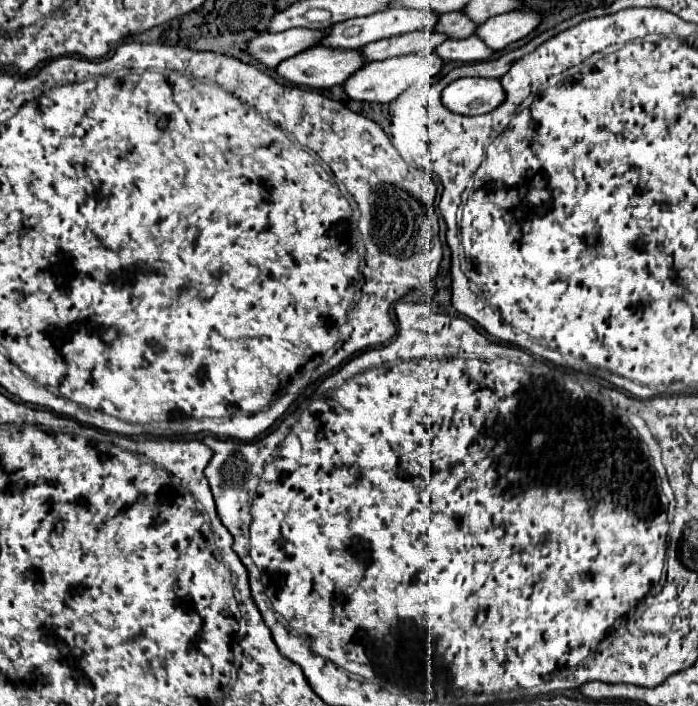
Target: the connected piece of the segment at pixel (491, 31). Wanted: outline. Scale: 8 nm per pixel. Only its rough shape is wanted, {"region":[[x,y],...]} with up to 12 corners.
{"region":[[509,11],[481,23],[475,35],[499,51],[537,27],[533,11]]}

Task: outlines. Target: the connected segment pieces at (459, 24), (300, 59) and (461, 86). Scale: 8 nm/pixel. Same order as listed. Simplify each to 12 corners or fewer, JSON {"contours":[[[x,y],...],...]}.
{"contours":[[[461,11],[439,17],[433,31],[467,39],[477,29]],[[309,47],[277,65],[295,85],[329,89],[363,67],[357,51]],[[499,79],[449,83],[441,103],[459,115],[489,113],[505,99]]]}

